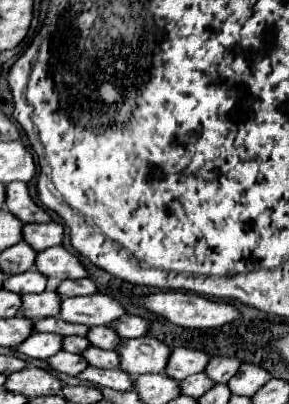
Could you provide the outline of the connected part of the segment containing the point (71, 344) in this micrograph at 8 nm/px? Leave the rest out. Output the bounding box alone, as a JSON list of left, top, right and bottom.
[63,337,89,353]

